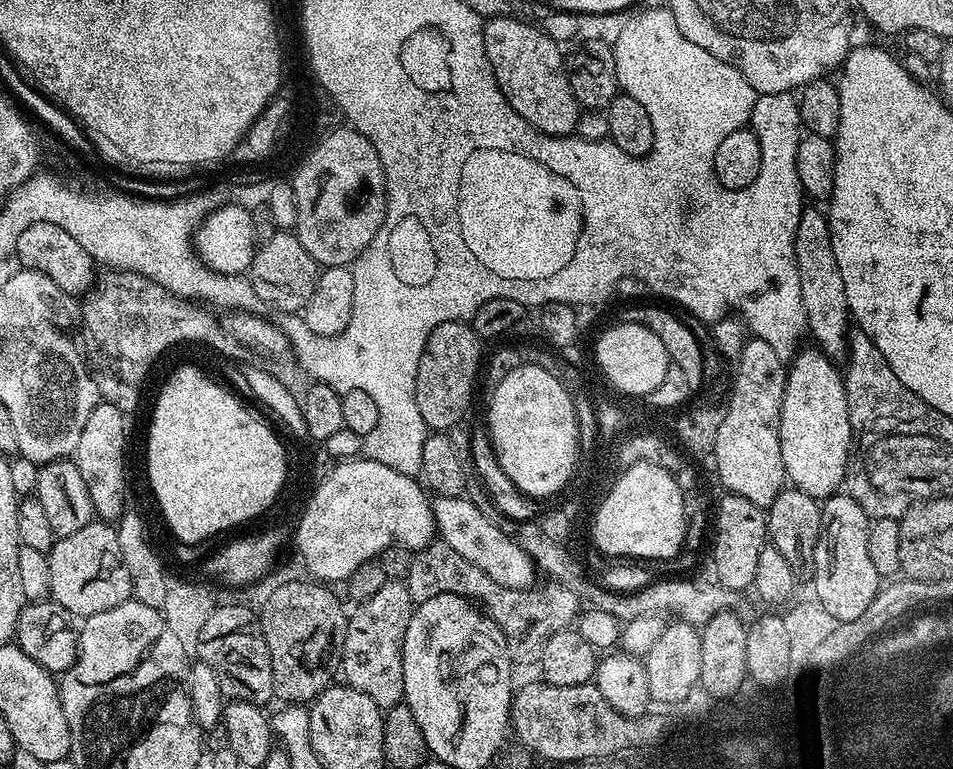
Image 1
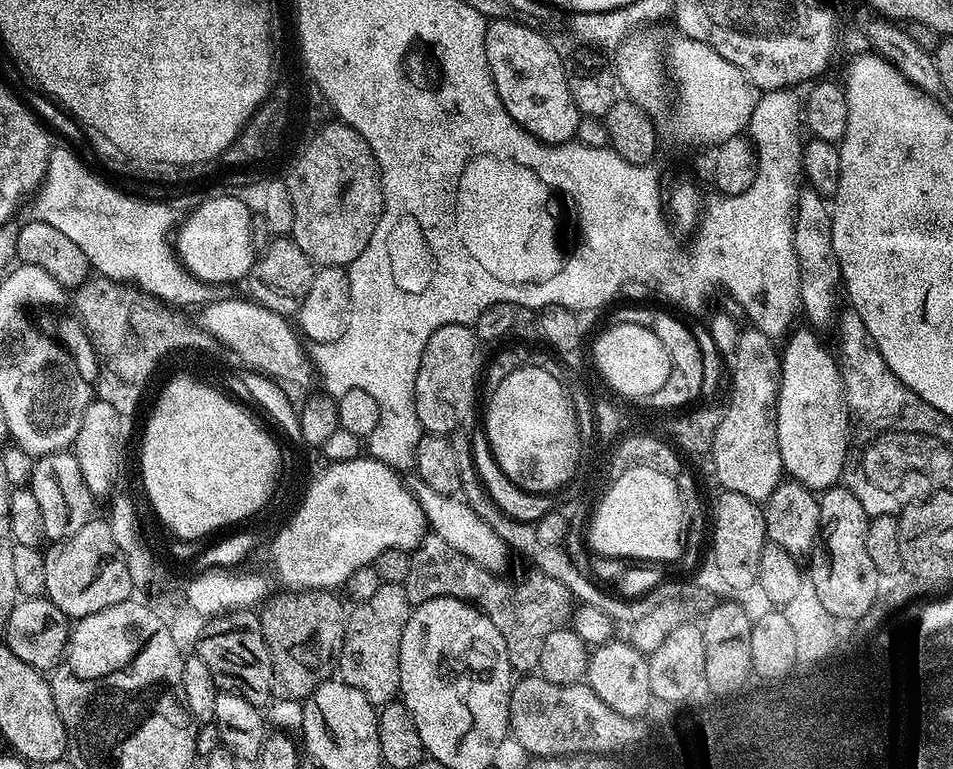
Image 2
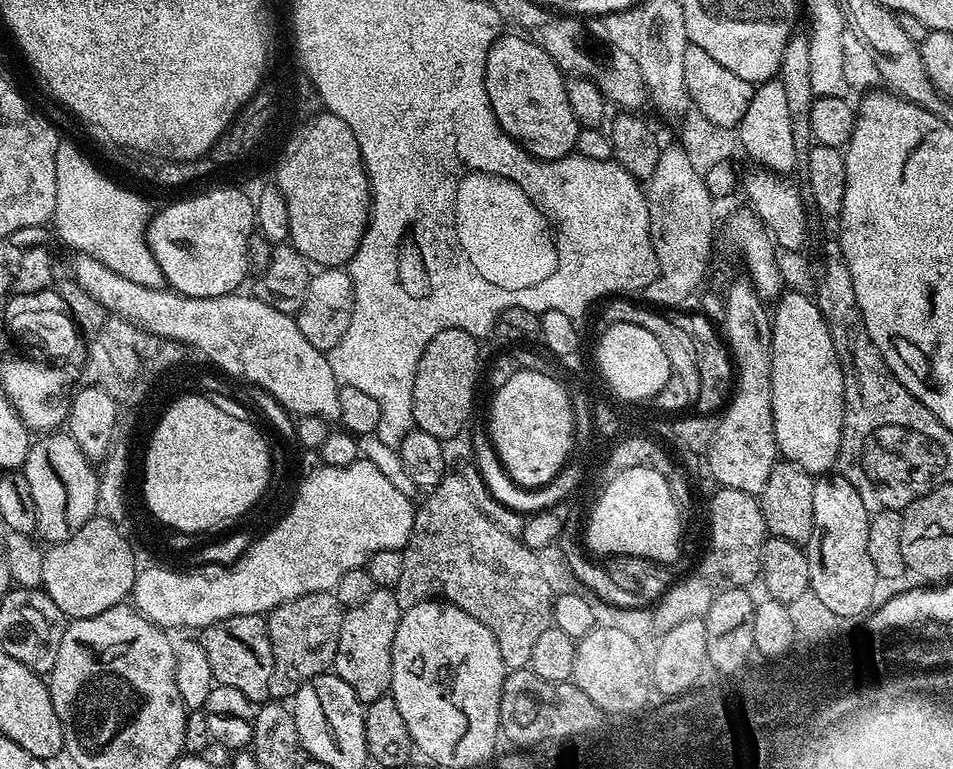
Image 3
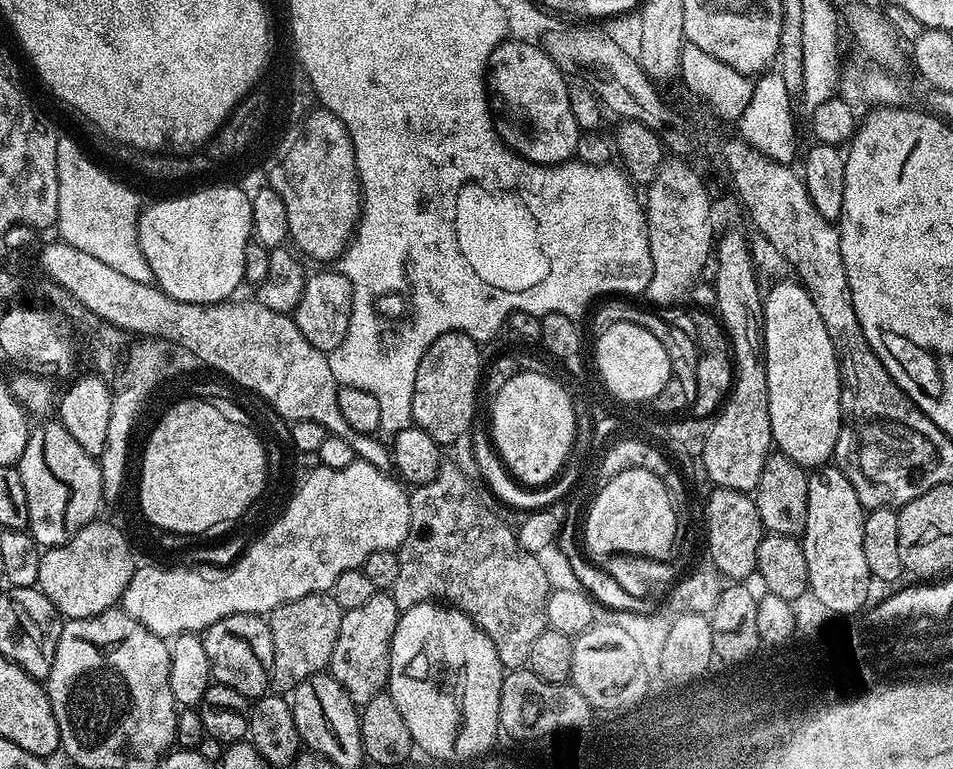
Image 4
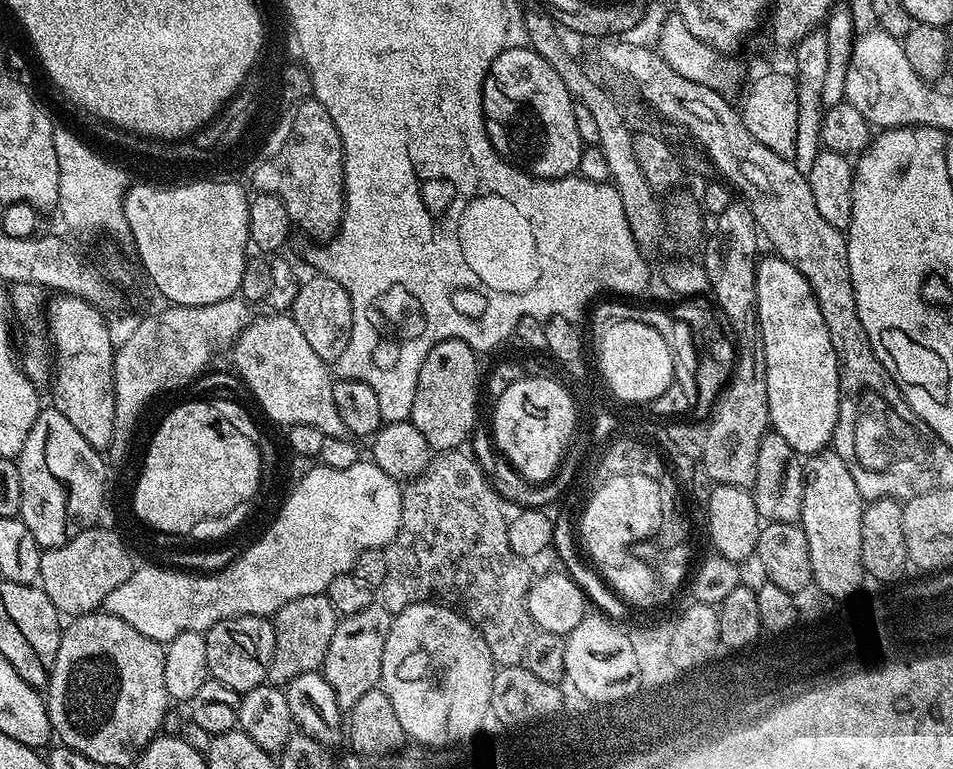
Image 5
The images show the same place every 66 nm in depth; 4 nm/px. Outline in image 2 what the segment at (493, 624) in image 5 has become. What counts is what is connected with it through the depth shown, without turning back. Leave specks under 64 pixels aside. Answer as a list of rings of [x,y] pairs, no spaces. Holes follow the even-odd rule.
[[[435,534],[425,535],[411,549],[408,561],[410,574],[406,574],[403,582],[408,603],[415,606],[430,602],[430,598],[449,596],[475,604],[490,622],[494,622],[494,626],[498,626],[498,634],[502,634],[506,642],[510,666],[517,673],[522,674],[529,665],[538,663],[542,642],[546,642],[550,630],[558,630],[569,623],[573,598],[562,582],[550,578],[545,572],[532,570],[521,580],[503,580],[503,575],[488,572]]]

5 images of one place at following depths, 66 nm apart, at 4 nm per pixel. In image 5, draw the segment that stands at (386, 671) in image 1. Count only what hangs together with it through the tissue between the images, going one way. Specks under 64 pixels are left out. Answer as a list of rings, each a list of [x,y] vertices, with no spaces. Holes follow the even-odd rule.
[[[375,607],[337,619],[334,638],[330,638],[330,650],[326,650],[322,671],[326,682],[330,682],[330,690],[334,690],[334,698],[338,698],[341,710],[352,708],[354,702],[366,694],[366,690],[379,685],[384,636],[388,633],[389,623],[389,617]]]

